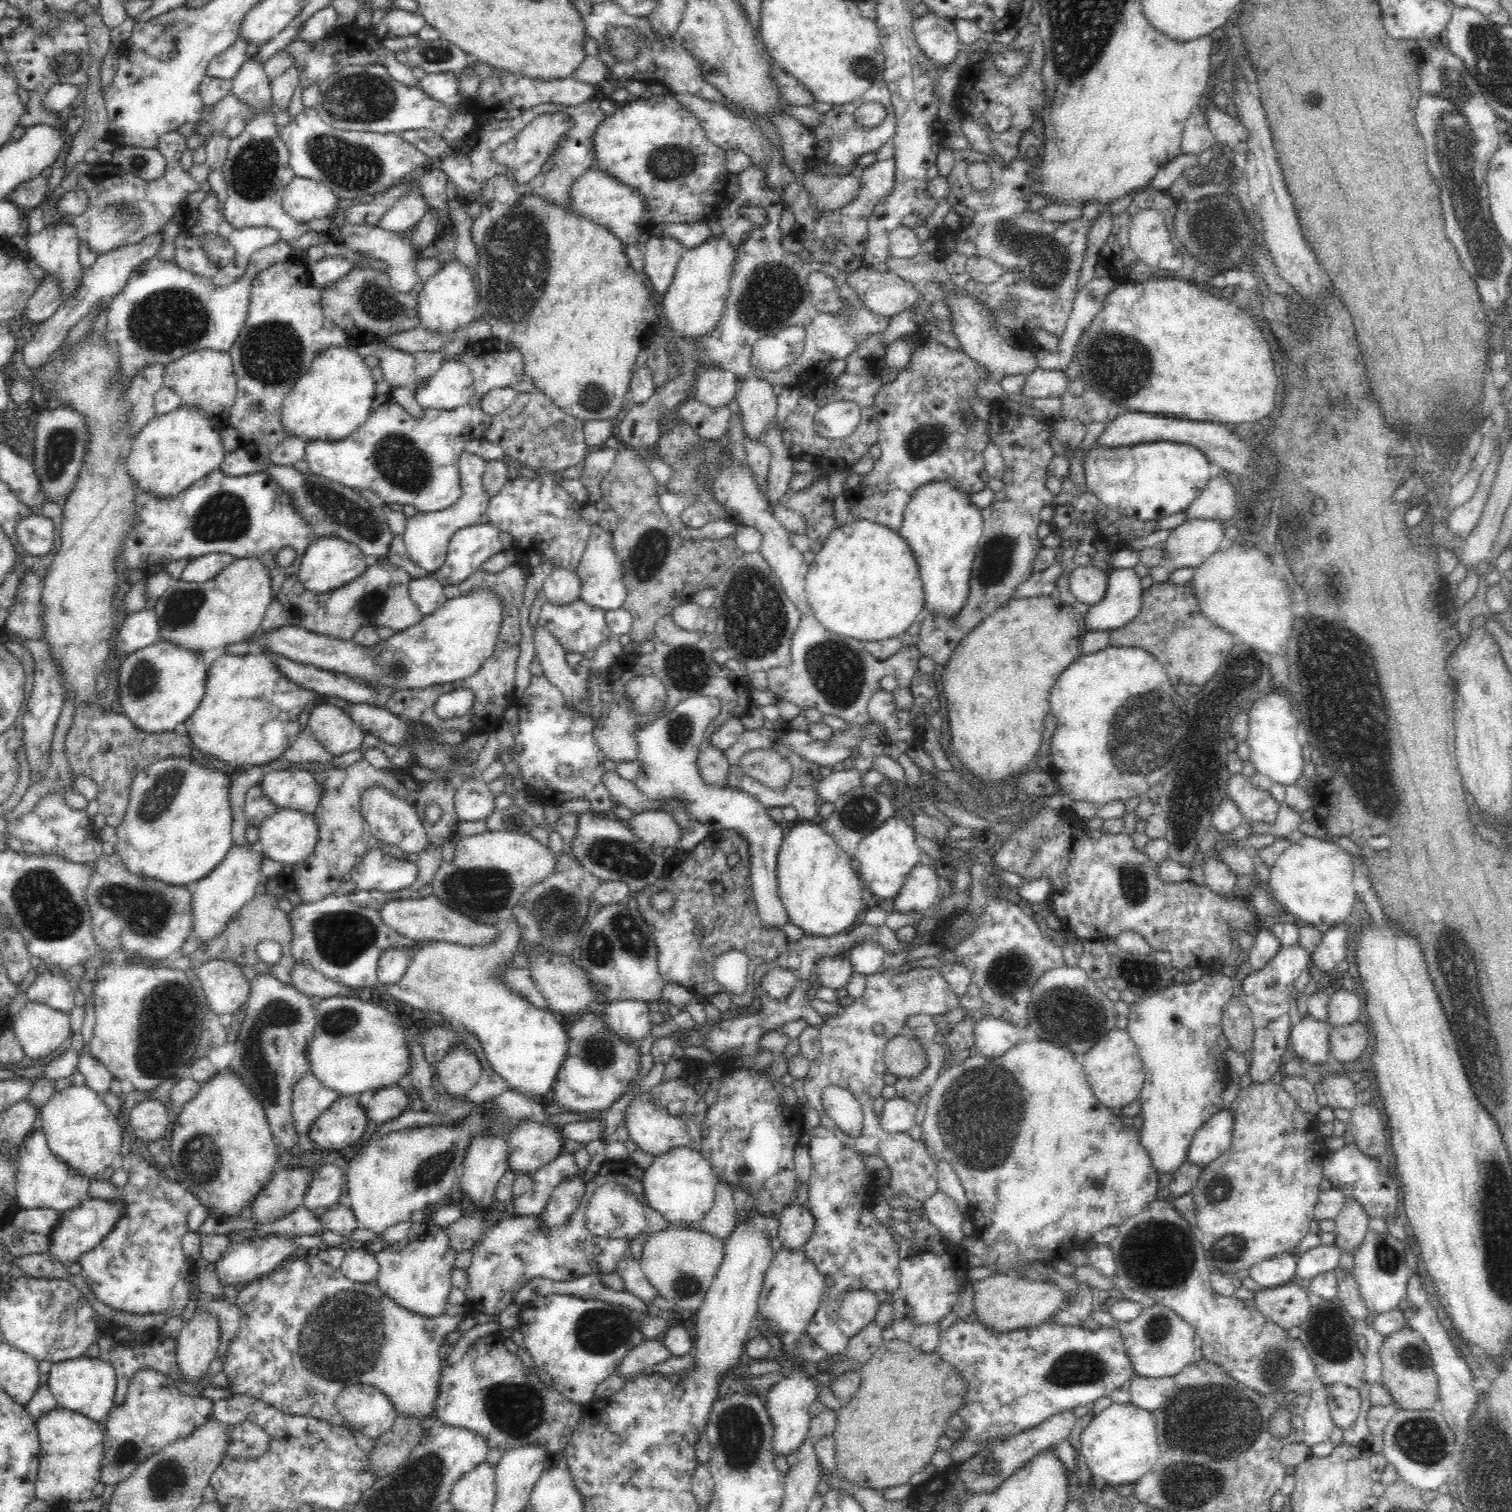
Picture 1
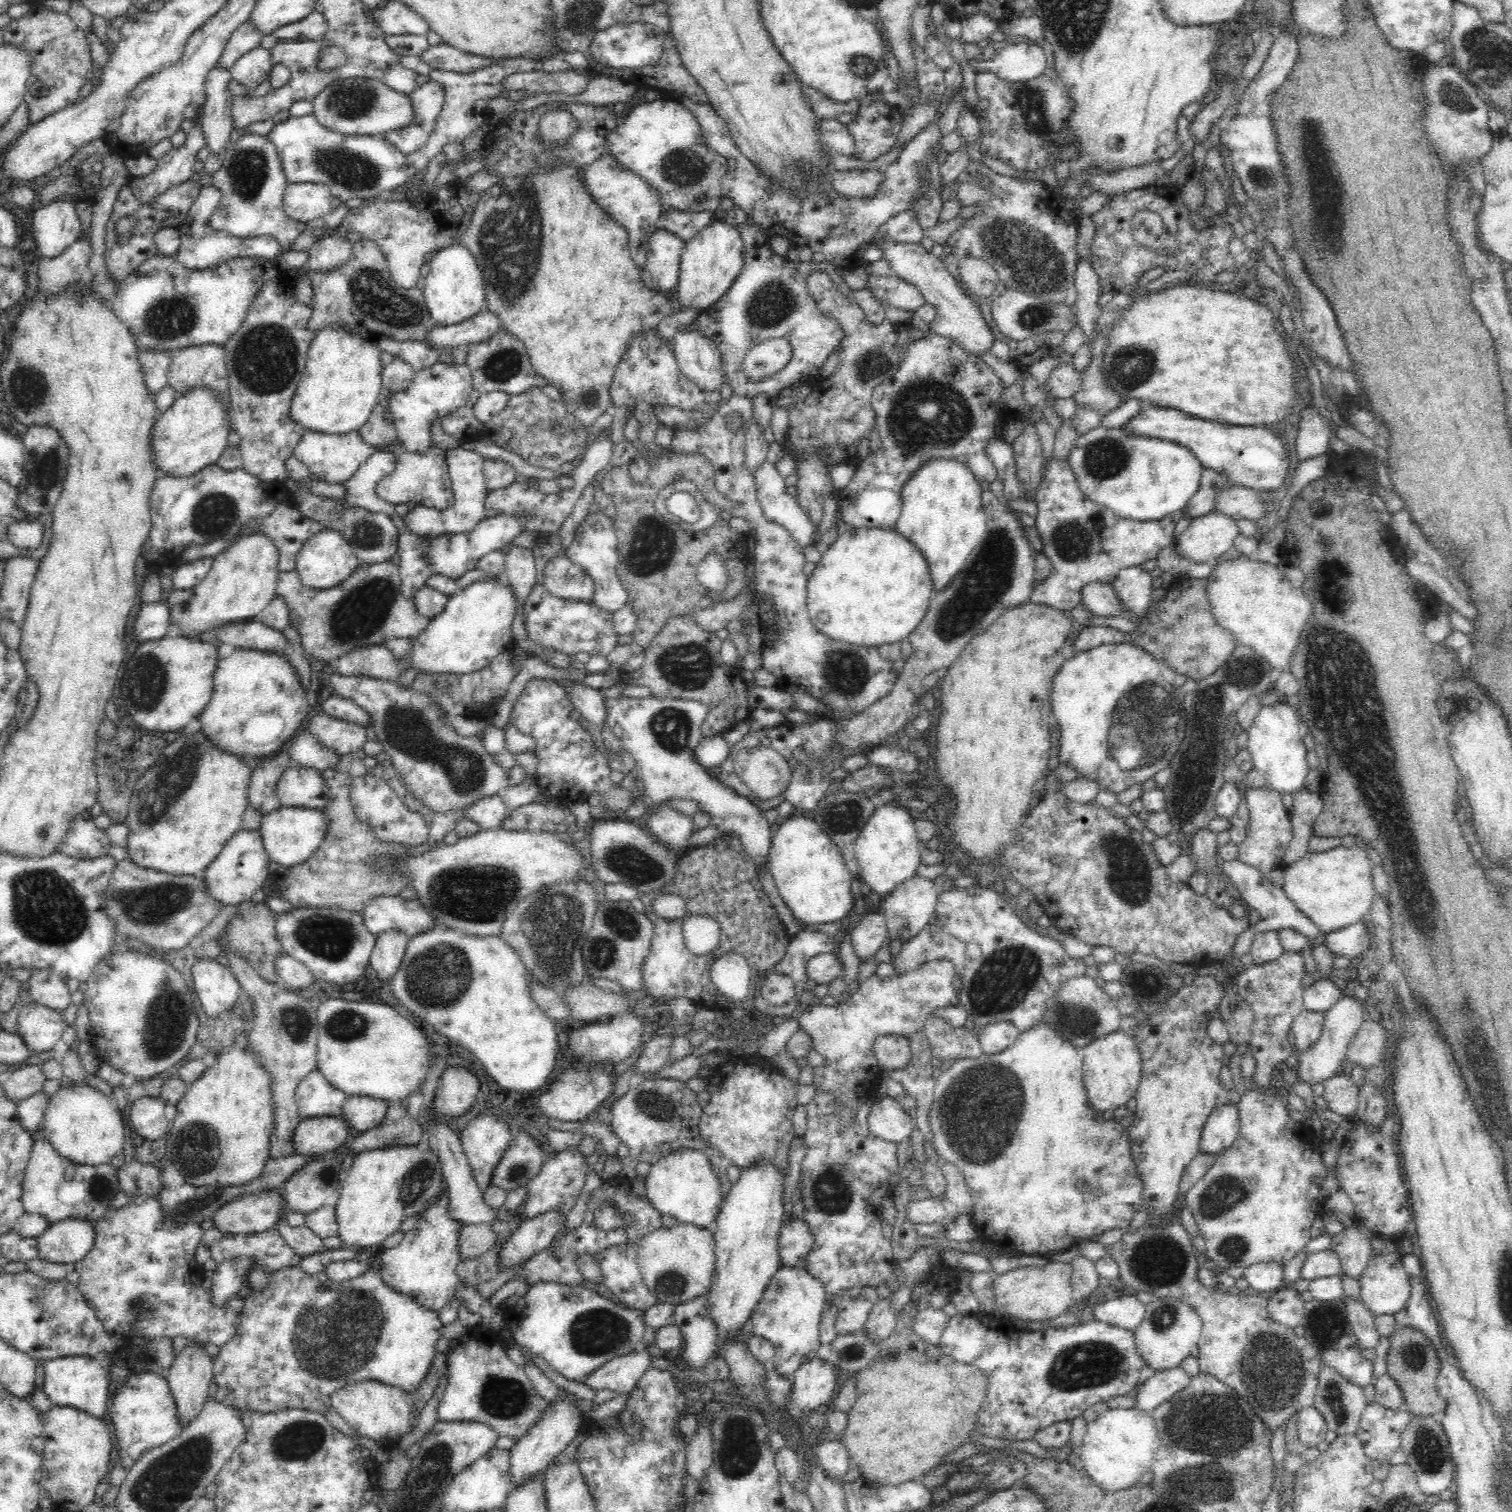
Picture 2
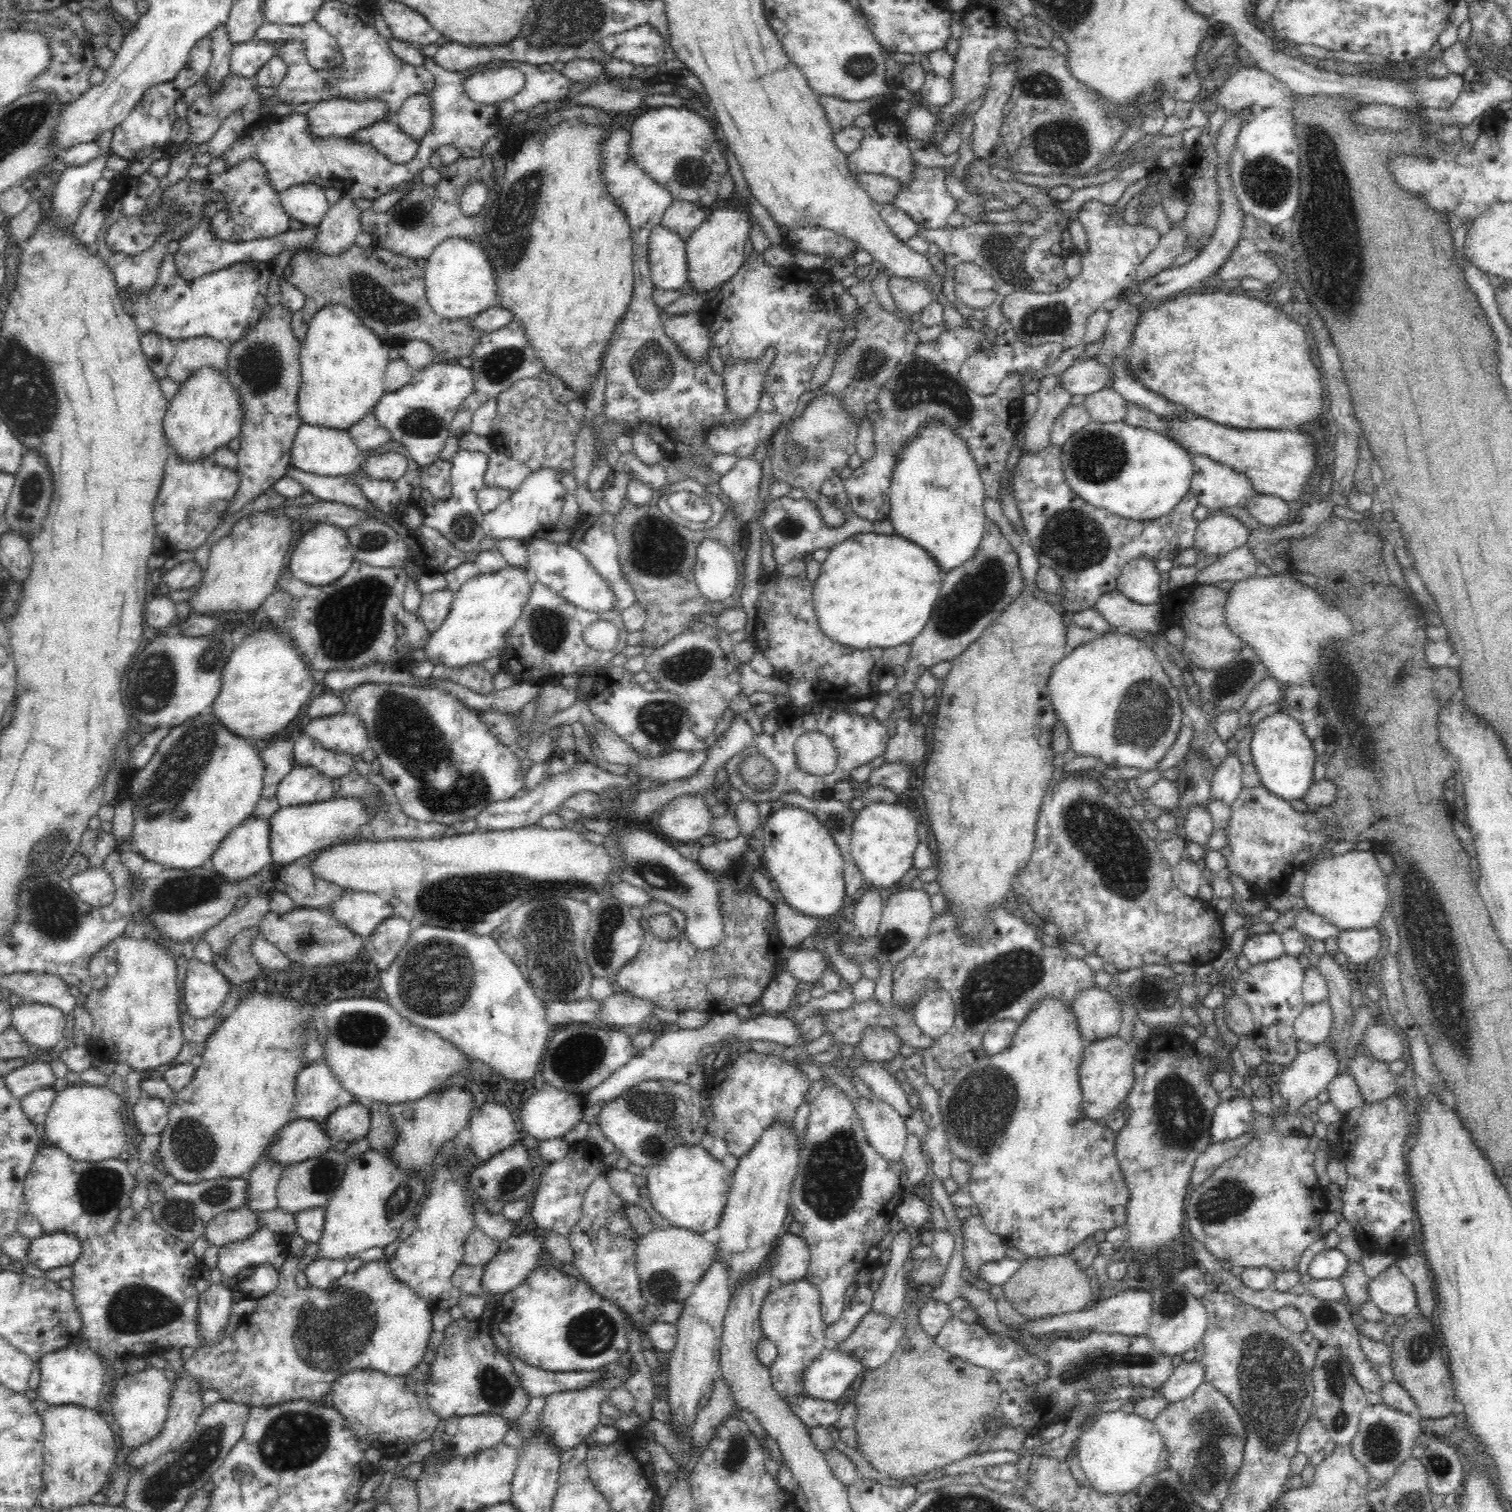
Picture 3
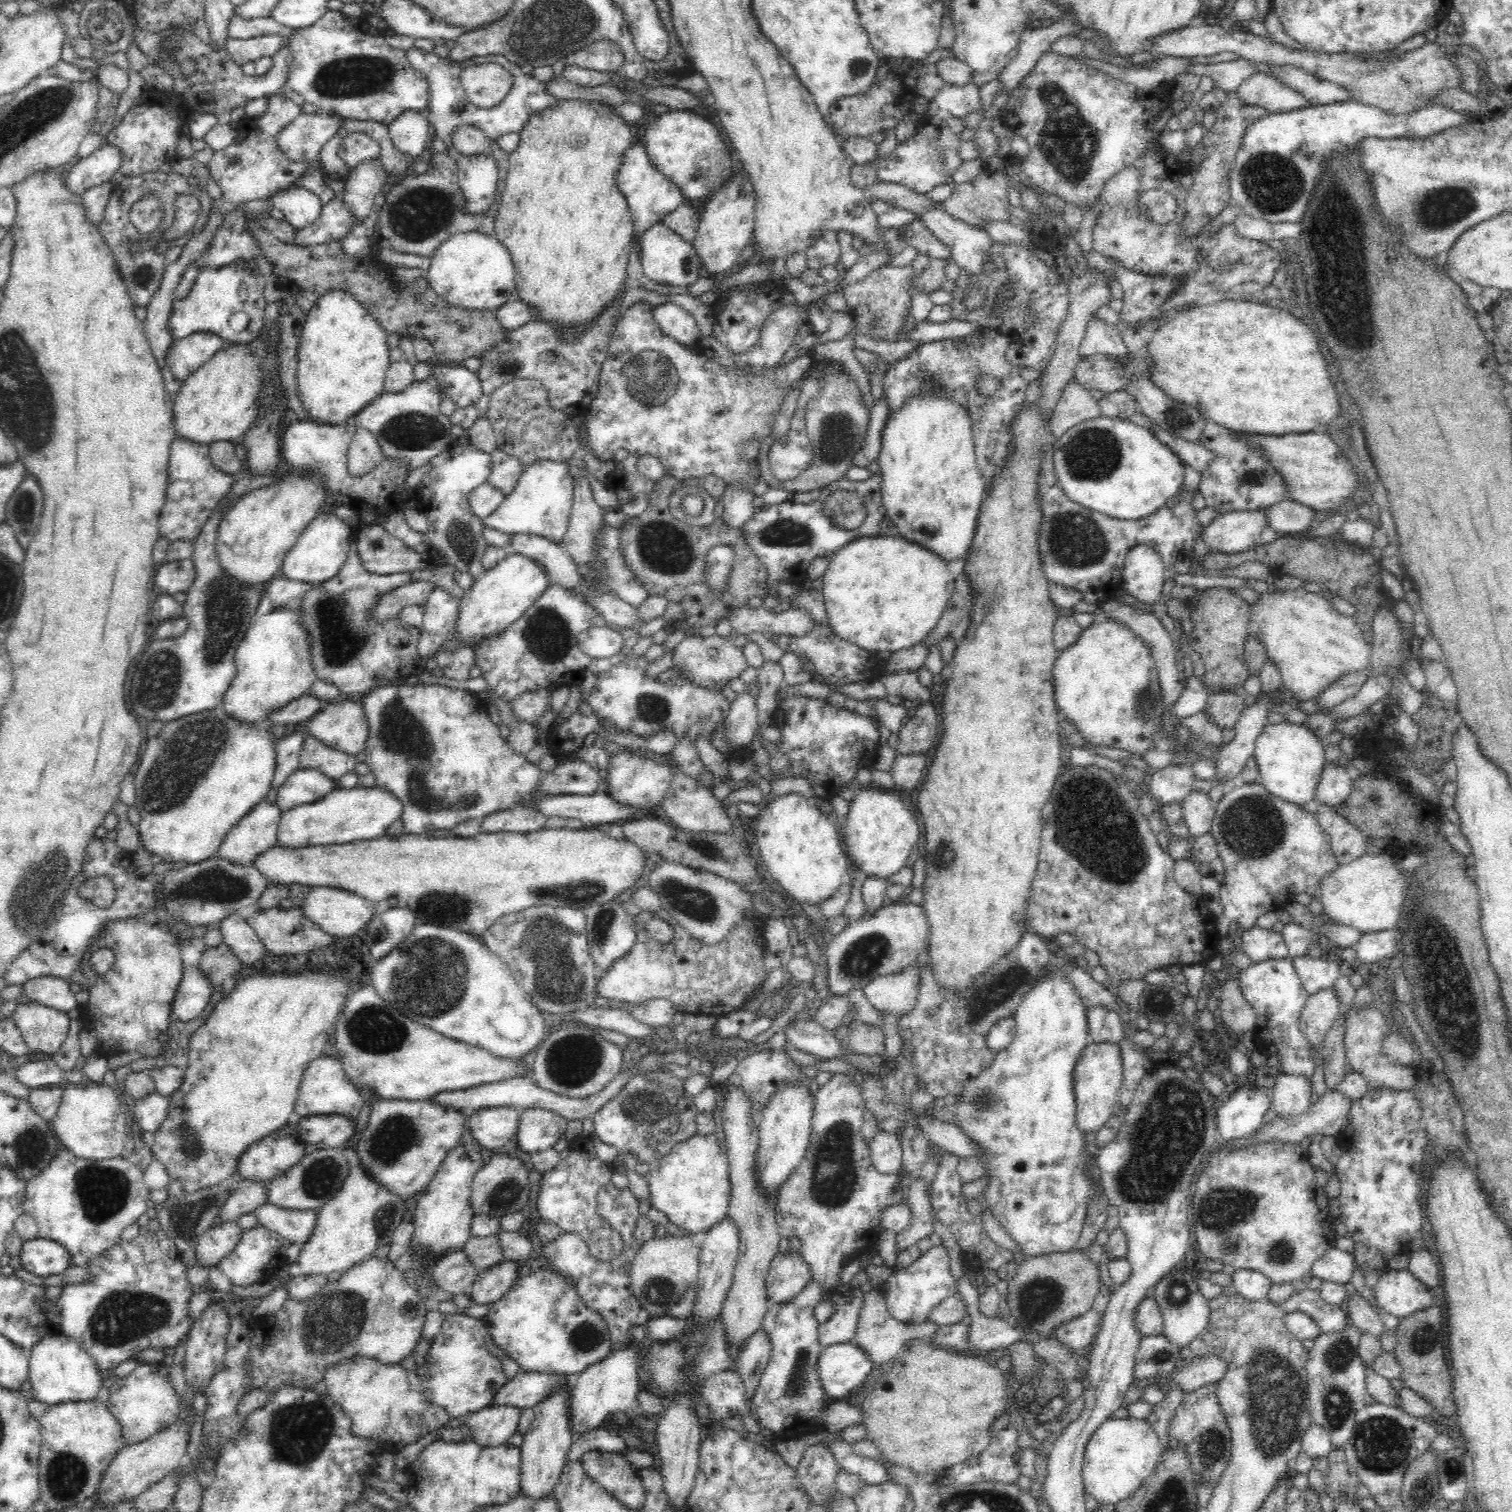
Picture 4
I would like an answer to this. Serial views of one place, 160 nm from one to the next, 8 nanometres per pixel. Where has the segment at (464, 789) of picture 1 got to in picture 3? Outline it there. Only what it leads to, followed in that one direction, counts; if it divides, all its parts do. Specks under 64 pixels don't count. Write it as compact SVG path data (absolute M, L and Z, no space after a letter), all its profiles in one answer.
M580 759L572 770L564 770L560 774L545 776L540 780L540 784L534 786L531 791L525 791L505 801L491 802L476 816L477 829L495 831L532 827L540 824L541 818L546 814L558 812L560 804L577 792L588 791L602 795L608 788L624 788L627 784L629 784L629 778L626 775L611 773L598 765L594 765L594 763L590 763L590 761Z

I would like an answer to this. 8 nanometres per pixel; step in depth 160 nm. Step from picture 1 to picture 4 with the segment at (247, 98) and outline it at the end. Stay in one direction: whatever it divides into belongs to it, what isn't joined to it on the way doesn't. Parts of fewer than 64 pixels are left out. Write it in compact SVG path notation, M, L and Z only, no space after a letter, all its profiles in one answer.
M262 34L247 40L228 38L224 50L236 64L253 62L258 58L274 57L281 50L284 37L279 34Z

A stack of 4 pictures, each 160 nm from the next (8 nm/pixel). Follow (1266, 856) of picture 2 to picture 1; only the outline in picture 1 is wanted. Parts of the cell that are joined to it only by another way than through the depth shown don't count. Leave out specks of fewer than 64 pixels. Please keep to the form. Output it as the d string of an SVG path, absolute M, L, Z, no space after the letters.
M1241 772L1230 775L1227 782L1228 796L1238 805L1240 812L1247 821L1254 820L1273 825L1276 822L1277 814L1281 803L1276 801L1270 791L1256 788Z

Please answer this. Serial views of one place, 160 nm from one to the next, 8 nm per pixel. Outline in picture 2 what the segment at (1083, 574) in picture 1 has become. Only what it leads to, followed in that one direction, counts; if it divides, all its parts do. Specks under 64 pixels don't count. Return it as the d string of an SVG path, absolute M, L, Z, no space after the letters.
M1089 582L1082 591L1082 605L1096 616L1122 616L1135 620L1135 616L1125 610L1112 584Z

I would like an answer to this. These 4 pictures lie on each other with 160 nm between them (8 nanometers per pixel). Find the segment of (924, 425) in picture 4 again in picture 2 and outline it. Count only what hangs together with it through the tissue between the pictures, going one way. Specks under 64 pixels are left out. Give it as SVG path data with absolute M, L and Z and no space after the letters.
M952 458L927 460L919 467L919 470L907 478L906 484L902 486L902 509L894 530L910 540L926 557L935 591L943 590L950 584L950 579L954 578L954 574L958 574L958 570L964 566L969 554L987 534L987 514L981 502L982 496L983 488L978 483L978 478L974 477L974 474L962 462Z

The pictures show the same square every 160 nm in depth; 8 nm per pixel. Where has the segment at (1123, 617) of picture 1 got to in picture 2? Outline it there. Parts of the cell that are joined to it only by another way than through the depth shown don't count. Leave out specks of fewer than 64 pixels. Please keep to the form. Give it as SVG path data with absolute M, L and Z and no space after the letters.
M1141 565L1120 569L1112 586L1129 614L1138 616L1151 606L1153 580L1150 572Z

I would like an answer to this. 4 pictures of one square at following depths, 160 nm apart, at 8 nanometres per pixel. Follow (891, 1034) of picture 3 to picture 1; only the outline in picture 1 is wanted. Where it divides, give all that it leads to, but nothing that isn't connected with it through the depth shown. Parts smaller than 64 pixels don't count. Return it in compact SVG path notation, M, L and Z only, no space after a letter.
M900 1033L886 1042L883 1059L887 1073L899 1079L916 1077L924 1068L924 1050L916 1038L908 1033Z

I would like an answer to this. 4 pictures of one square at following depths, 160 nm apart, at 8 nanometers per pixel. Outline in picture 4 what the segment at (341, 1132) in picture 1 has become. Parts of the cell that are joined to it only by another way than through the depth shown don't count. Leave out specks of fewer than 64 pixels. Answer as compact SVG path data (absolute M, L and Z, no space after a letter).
M291 1121L282 1130L267 1134L262 1140L248 1146L238 1158L238 1164L234 1173L238 1174L242 1181L267 1182L288 1167L300 1162L307 1150L308 1144L304 1146L298 1141L298 1127Z

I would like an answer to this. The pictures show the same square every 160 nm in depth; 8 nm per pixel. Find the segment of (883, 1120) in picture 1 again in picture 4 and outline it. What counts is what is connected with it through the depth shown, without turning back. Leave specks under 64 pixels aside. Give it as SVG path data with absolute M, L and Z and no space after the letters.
M878 1130L870 1141L869 1153L878 1172L885 1175L900 1173L902 1147L896 1135Z

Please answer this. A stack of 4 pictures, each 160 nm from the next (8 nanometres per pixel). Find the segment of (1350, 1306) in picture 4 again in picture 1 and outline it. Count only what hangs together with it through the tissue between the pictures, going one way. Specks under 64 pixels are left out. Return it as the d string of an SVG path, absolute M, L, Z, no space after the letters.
M1346 1197L1345 1205L1335 1221L1334 1245L1353 1256L1369 1231L1369 1216L1362 1206L1354 1203L1352 1197Z

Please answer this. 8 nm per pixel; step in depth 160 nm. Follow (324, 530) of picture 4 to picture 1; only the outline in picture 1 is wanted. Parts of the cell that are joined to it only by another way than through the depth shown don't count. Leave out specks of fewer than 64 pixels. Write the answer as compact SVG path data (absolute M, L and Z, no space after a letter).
M336 536L318 537L317 540L306 546L297 578L302 581L305 590L314 593L328 593L341 588L350 580L354 580L358 574L362 574L366 570L368 561L358 546L346 542L342 538Z

